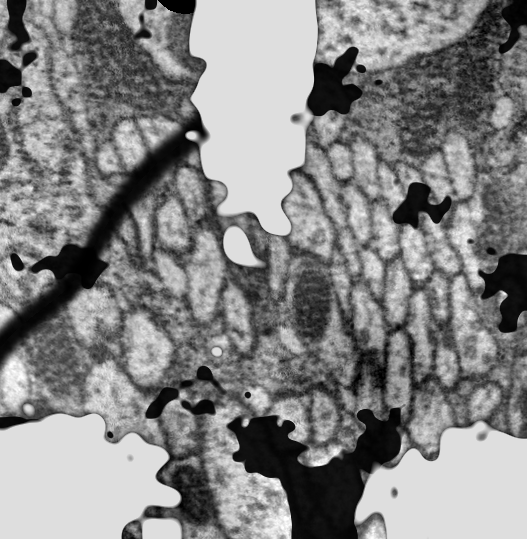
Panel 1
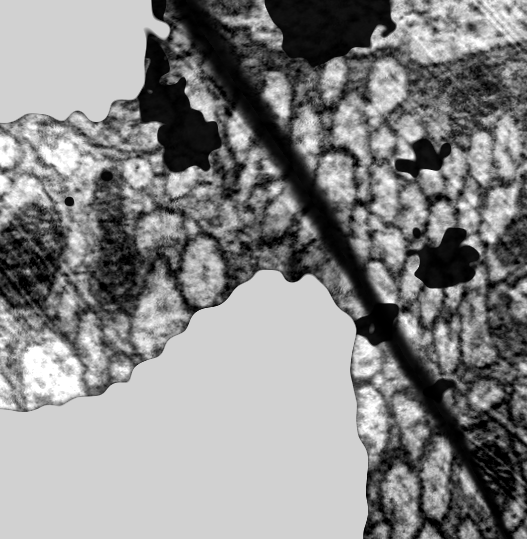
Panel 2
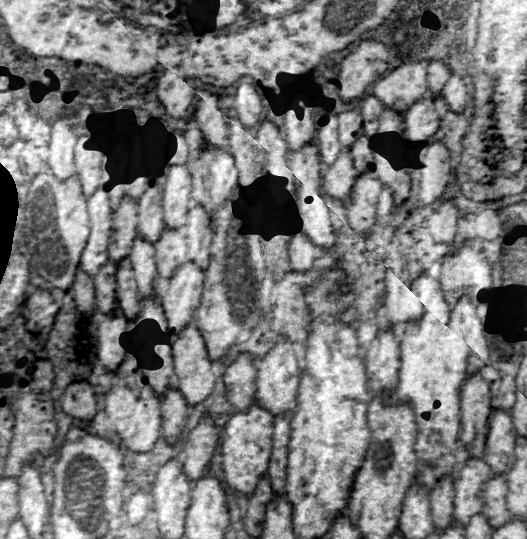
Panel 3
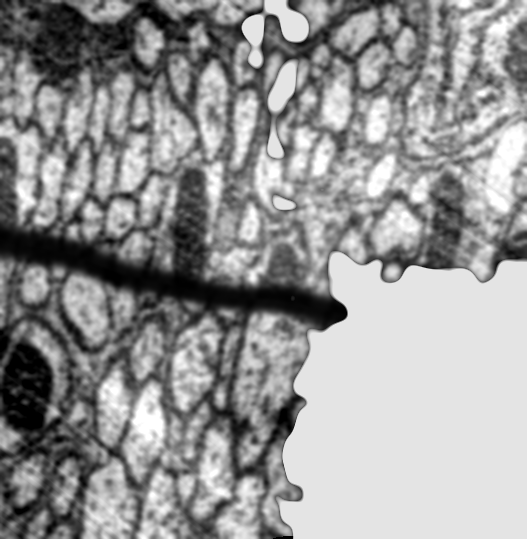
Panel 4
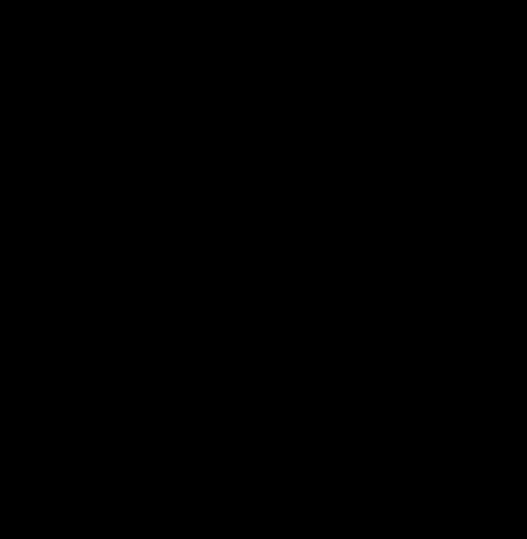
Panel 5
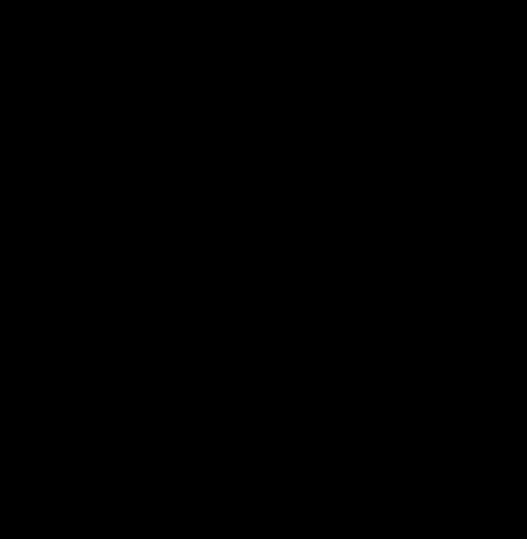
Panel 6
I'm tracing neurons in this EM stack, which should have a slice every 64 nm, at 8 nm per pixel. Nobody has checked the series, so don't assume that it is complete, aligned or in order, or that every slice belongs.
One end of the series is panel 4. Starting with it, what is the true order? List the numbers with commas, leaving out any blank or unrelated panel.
4, 3, 2, 1

